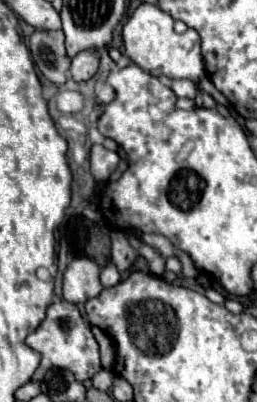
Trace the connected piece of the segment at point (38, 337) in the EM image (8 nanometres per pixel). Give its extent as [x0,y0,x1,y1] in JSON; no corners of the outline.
[26,300,102,382]

